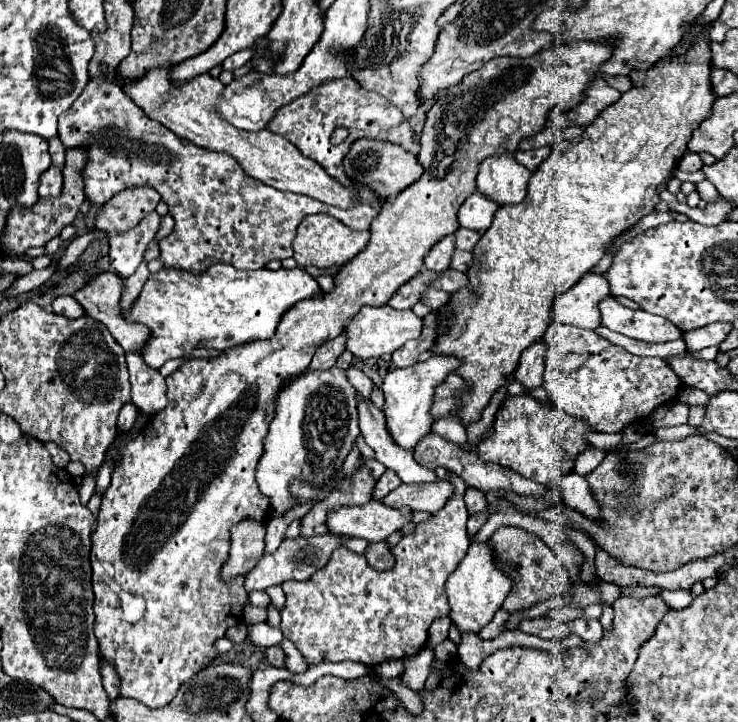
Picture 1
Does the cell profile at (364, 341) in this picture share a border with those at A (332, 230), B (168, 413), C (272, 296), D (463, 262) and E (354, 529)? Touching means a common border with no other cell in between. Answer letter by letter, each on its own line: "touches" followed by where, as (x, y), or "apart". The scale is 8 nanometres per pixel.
A: apart
B: touches (361, 309)
C: apart
D: apart
E: apart

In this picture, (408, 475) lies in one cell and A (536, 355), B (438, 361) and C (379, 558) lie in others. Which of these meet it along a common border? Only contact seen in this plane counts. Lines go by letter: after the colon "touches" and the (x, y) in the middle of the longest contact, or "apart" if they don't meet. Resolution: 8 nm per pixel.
A: apart
B: touches (392, 434)
C: apart

